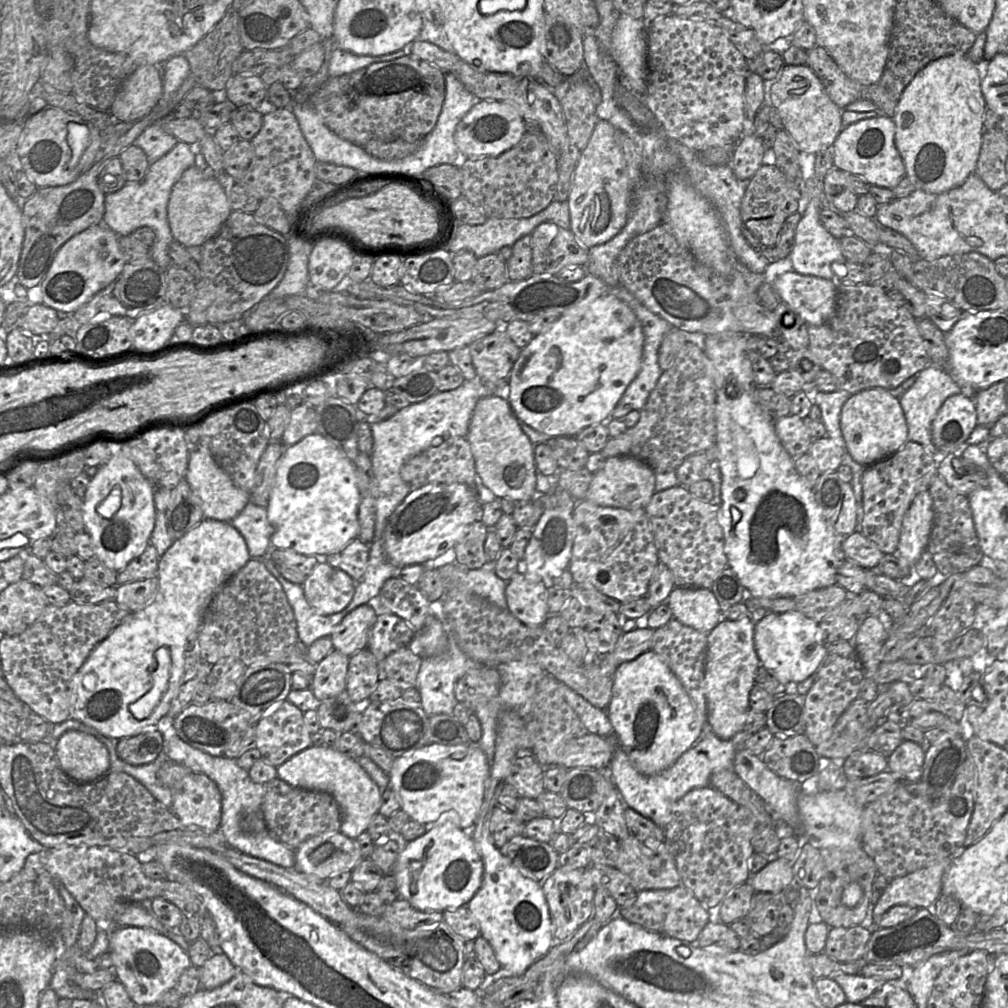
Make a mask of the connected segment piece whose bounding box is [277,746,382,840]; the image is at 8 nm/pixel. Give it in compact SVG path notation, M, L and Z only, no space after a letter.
M310 746L277 767L277 777L294 788L330 793L342 812L340 832L356 839L367 828L381 805L381 790L359 763L334 747Z

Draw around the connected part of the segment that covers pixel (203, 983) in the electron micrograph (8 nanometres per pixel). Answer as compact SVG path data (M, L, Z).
M216 951L200 968L200 989L212 990L229 982L236 974L237 967L227 955Z

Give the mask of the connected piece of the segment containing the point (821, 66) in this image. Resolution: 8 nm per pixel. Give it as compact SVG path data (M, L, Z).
M819 45L807 53L806 65L817 75L829 98L839 108L844 109L858 100L868 100L876 105L876 111L893 119L897 102L887 95L879 83L863 85L850 79L827 50Z

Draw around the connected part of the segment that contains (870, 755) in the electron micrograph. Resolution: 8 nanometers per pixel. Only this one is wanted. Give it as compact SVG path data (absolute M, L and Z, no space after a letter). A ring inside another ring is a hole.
M857 751L843 761L847 779L863 779L888 770L888 760L871 751Z

